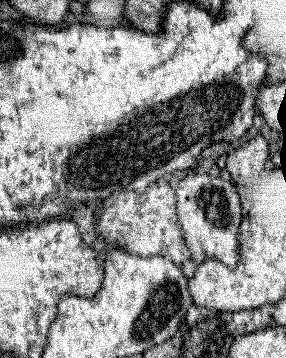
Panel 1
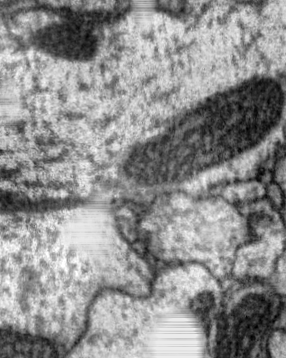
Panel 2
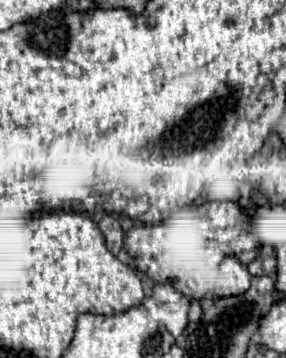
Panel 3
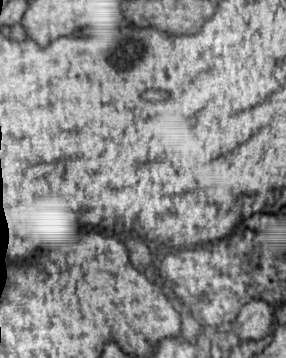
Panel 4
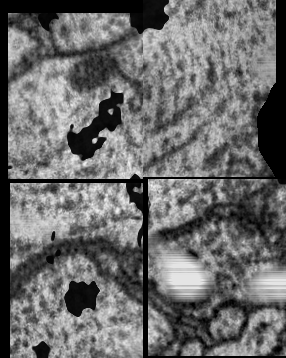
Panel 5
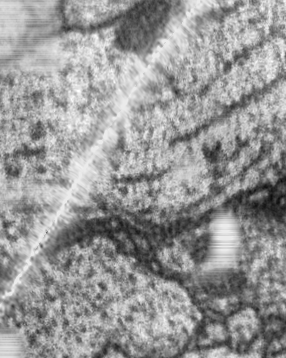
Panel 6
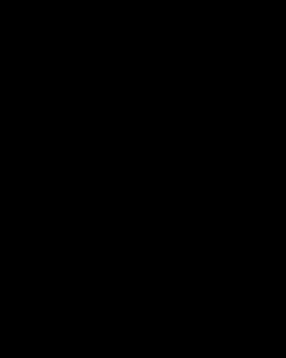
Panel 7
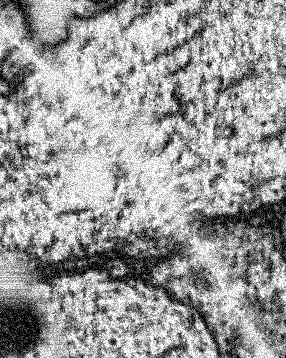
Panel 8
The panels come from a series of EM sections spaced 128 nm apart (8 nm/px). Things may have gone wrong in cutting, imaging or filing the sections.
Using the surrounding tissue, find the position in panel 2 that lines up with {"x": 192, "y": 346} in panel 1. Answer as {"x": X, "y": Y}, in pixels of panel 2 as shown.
{"x": 227, "y": 334}

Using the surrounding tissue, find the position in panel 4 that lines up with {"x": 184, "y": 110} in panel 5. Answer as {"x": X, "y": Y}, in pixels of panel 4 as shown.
{"x": 245, "y": 121}

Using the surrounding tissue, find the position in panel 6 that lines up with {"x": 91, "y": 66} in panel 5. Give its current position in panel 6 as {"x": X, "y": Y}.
{"x": 115, "y": 34}

